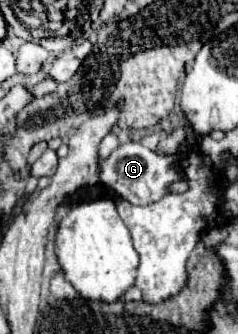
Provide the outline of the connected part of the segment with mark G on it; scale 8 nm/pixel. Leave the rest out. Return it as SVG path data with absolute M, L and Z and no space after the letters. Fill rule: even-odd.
M127 141L119 145L107 159L99 161L99 181L133 205L149 205L159 201L165 195L165 187L181 177L183 173L177 155L161 157L155 151L143 147L139 141Z

